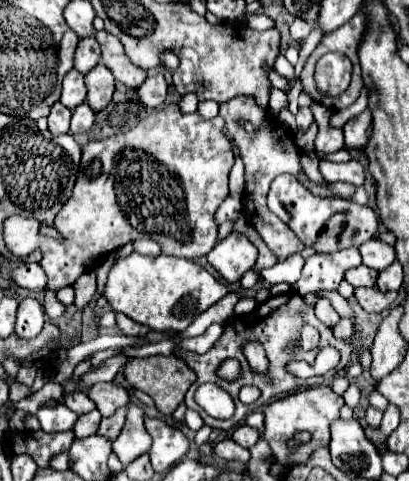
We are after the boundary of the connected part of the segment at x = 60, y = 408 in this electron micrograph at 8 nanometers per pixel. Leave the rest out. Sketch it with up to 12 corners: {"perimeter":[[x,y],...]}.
{"perimeter":[[64,404],[36,412],[44,432],[72,430],[78,416]]}

